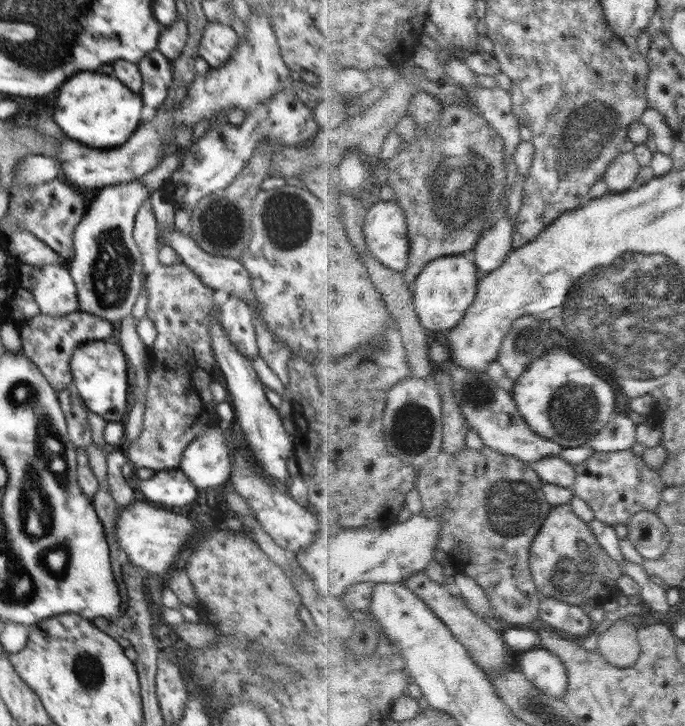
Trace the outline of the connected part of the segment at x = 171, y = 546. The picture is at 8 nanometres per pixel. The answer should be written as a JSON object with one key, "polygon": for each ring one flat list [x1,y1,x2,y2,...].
{"polygon":[[132,501,128,506,118,507,117,512,114,536,118,548,145,576,158,577,164,572,168,574,178,560,180,547,194,535,196,530,196,526,186,516,174,514,167,508,153,507,144,501]]}

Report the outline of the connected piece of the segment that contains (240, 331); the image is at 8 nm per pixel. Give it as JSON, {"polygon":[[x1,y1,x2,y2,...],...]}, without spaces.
{"polygon":[[231,296,220,306,219,322,236,350,250,358,259,354,253,316,256,312,241,298]]}

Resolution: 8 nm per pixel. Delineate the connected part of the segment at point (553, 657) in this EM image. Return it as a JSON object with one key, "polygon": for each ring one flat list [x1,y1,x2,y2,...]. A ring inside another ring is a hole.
{"polygon":[[538,646,520,655,520,668,527,678,554,698,565,699,570,690,570,674,566,663,550,649]]}

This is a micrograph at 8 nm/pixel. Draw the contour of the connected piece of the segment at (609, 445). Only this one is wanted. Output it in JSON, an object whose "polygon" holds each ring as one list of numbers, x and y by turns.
{"polygon":[[618,413,592,440,595,451,614,452,634,448,639,424,627,413]]}

